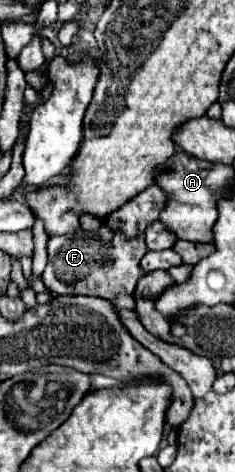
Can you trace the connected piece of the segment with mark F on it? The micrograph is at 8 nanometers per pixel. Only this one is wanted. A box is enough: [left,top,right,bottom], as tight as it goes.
[43,223,147,309]

